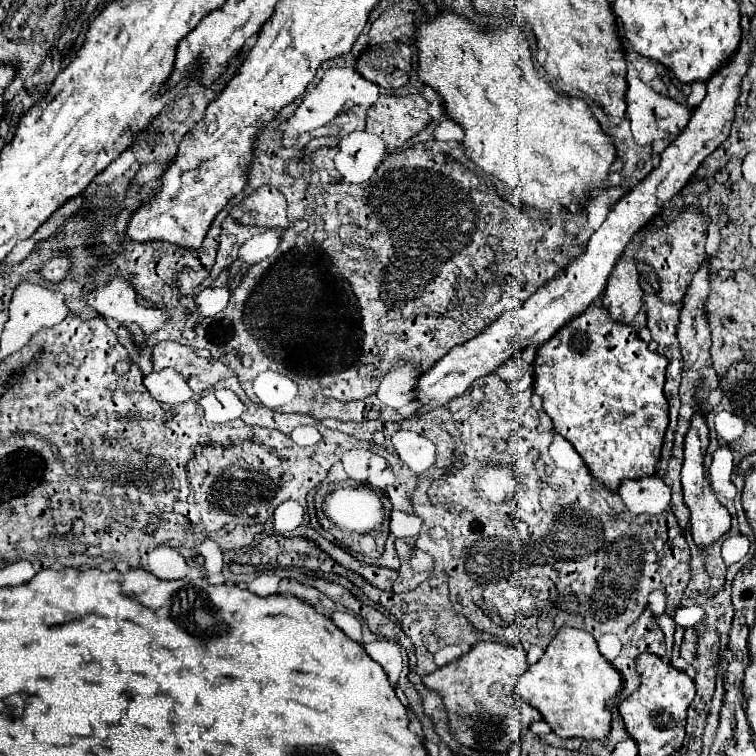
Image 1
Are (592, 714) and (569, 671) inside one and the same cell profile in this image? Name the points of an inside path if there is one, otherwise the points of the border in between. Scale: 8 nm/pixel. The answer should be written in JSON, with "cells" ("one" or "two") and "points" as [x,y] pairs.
{"cells":"one","points":[[579,690]]}

